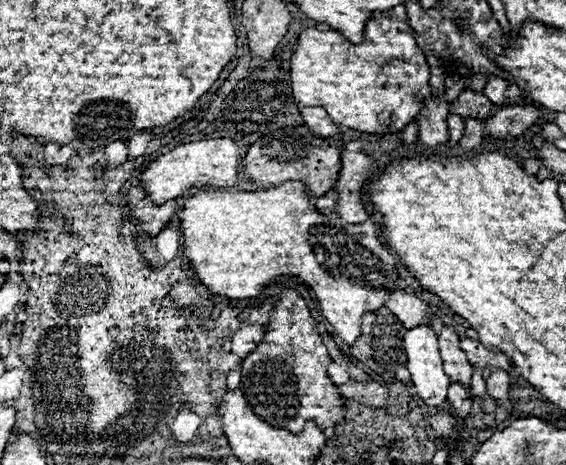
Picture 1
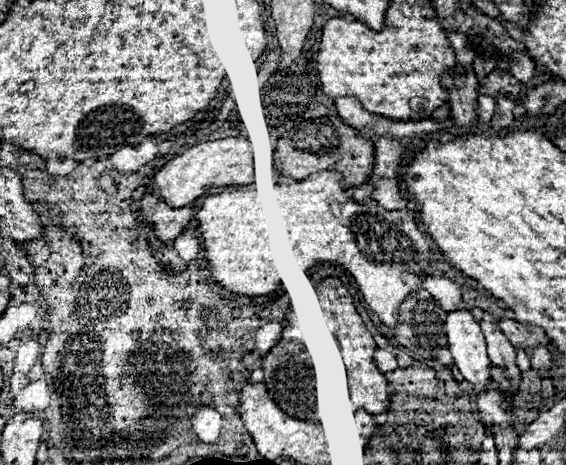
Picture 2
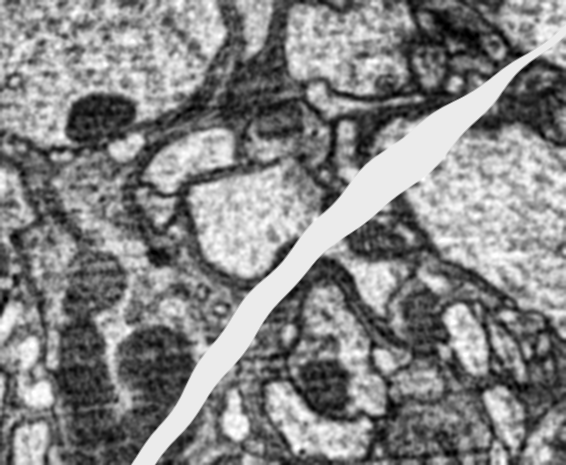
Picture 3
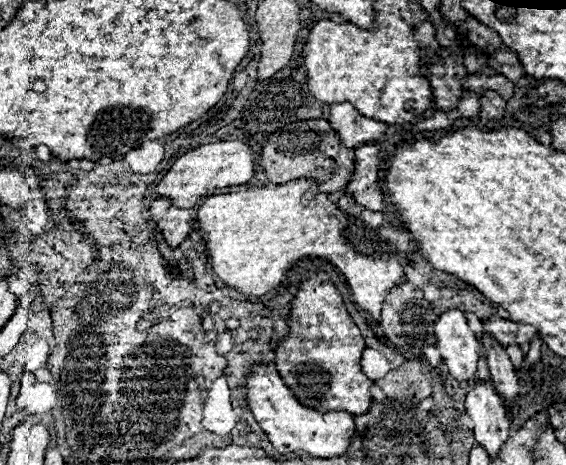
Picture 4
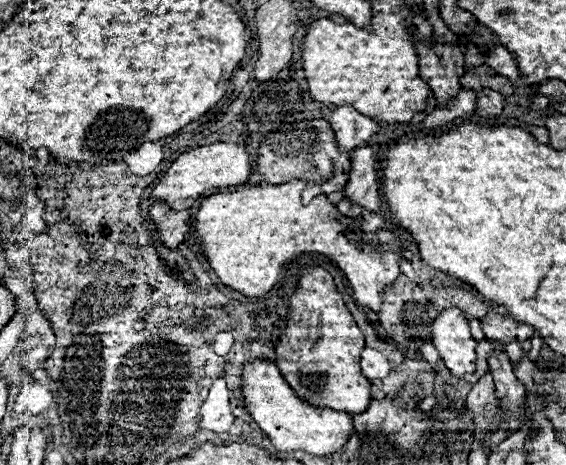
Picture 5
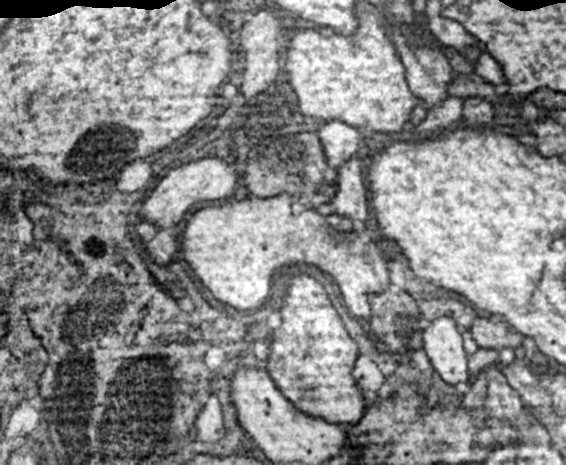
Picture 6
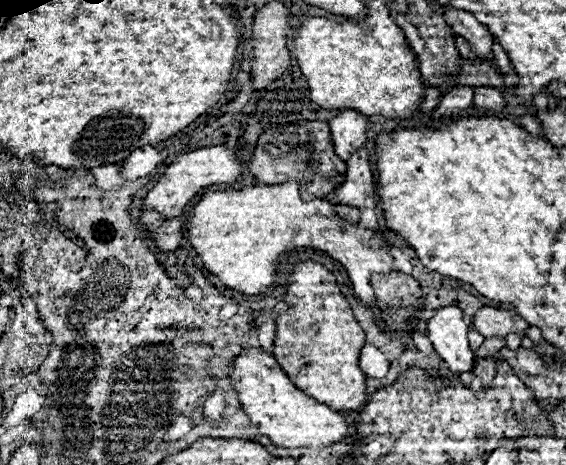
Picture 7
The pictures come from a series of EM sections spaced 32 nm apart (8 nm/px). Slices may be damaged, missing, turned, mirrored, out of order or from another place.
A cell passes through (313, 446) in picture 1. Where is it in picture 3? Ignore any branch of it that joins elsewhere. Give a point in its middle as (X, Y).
(308, 433)

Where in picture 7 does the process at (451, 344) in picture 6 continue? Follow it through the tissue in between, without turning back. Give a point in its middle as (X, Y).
(446, 330)

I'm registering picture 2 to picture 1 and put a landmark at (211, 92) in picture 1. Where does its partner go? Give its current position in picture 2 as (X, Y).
(222, 92)

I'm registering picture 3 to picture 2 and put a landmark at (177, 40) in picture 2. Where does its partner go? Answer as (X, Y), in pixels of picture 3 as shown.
(168, 29)

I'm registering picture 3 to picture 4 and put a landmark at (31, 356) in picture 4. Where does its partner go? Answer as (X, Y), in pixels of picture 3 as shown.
(23, 354)

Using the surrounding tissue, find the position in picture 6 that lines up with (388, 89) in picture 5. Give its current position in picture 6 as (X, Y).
(377, 100)

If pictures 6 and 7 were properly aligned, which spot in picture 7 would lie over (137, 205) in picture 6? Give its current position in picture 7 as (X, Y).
(146, 190)

